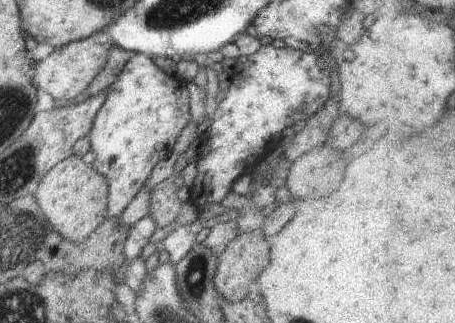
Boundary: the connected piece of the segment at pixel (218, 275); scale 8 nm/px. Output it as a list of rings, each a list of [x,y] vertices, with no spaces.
[[[260,230],[238,234],[231,244],[218,257],[218,265],[214,276],[214,285],[222,299],[229,303],[238,303],[247,297],[249,285],[269,266],[270,245],[265,241]]]

